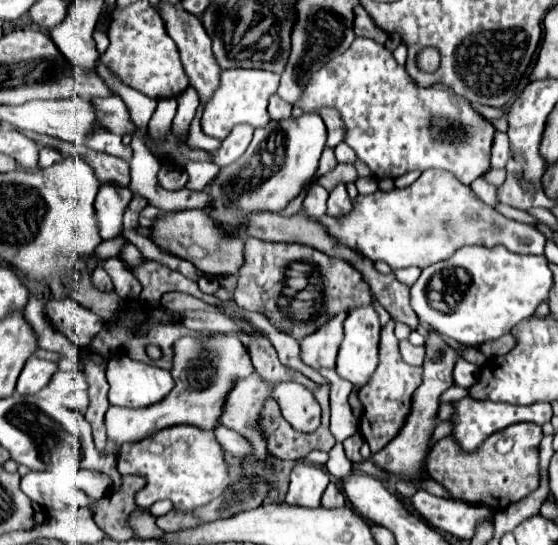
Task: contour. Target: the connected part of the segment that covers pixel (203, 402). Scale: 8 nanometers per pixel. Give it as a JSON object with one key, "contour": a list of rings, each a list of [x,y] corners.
{"contour":[[[225,334],[223,340],[215,342],[213,340],[199,342],[183,338],[175,346],[173,360],[175,388],[171,390],[171,396],[167,396],[163,404],[155,404],[155,408],[131,410],[111,406],[105,418],[107,438],[115,442],[115,452],[119,452],[121,444],[139,442],[175,424],[191,424],[201,430],[213,430],[213,426],[219,424],[219,412],[223,412],[223,396],[227,394],[227,388],[231,388],[231,380],[235,380],[235,376],[249,376],[251,372],[253,364],[247,356],[247,348],[235,336]]]}

